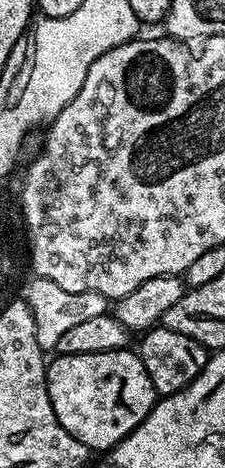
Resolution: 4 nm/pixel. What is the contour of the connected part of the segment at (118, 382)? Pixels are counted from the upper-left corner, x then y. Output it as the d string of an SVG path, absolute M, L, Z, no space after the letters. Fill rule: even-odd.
M126 347L87 355L62 353L48 362L45 378L51 407L64 429L90 451L113 449L147 419L159 400L147 367L143 367L140 356L131 350Z

